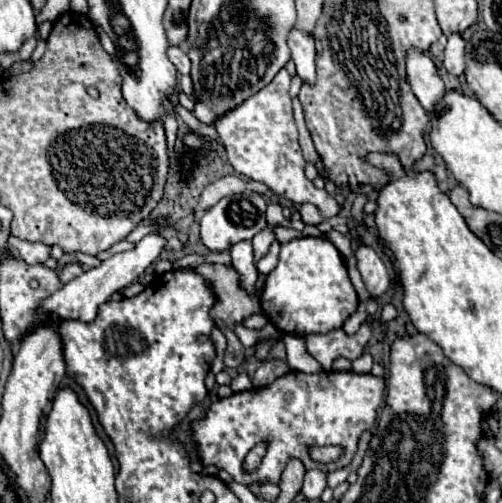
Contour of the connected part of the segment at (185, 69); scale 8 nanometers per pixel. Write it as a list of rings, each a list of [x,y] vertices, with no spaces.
[[[169,47],[167,49],[167,55],[169,55],[169,59],[171,59],[171,63],[177,67],[177,71],[181,73],[181,75],[187,75],[189,73],[189,69],[191,69],[191,63],[189,63],[189,57],[179,49],[179,47]]]

